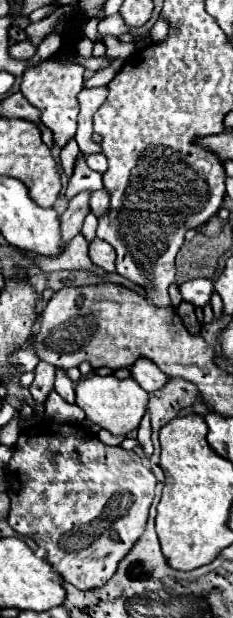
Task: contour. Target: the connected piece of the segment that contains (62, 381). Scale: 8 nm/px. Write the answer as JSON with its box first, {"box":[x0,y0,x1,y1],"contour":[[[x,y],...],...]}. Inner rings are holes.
{"box":[55,370,75,402],"contour":[[[57,370],[57,378],[55,378],[55,392],[67,400],[67,402],[75,402],[75,390],[73,390],[73,382],[65,376],[63,370]]]}

